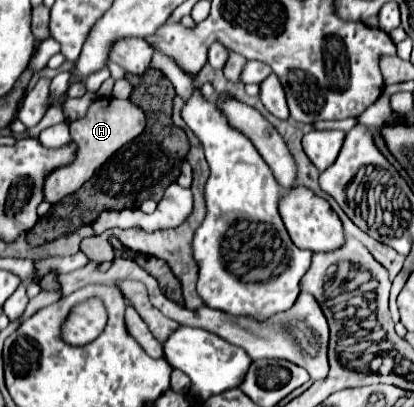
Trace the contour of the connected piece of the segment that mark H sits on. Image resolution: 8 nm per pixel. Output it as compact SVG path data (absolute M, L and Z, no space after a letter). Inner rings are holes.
M115 97L95 99L93 105L89 107L87 115L69 125L71 139L79 145L79 151L77 151L77 157L71 165L59 167L47 177L45 201L55 205L63 197L79 191L113 153L117 153L123 145L127 145L129 141L139 137L145 131L145 125L147 125L147 121L145 121L143 109L139 105L133 105L131 99L115 99Z

